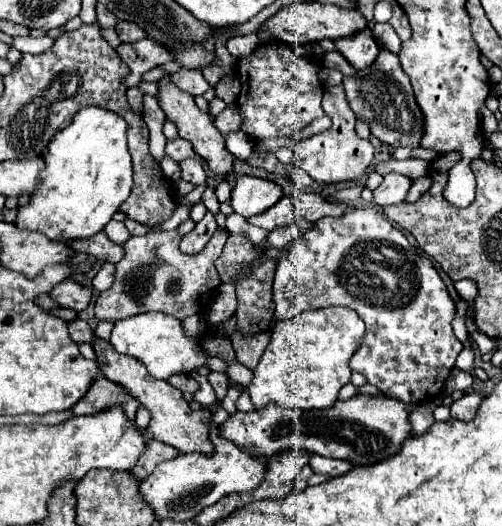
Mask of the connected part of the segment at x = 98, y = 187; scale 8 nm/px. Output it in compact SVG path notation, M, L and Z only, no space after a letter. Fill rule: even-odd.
M83 107L75 113L69 127L59 131L47 145L47 167L41 171L41 183L31 195L29 205L19 209L17 227L35 229L45 233L51 241L83 239L99 233L119 211L121 203L129 197L133 187L133 159L127 147L127 125L121 115L105 107Z

